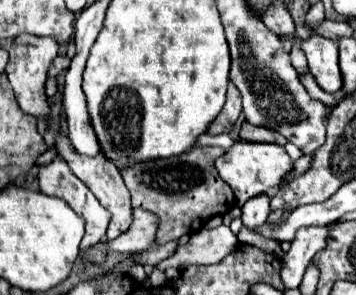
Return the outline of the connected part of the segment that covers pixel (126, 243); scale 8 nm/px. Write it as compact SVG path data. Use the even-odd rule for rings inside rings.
M134 209L134 219L128 231L124 231L120 237L112 241L106 241L104 245L110 251L118 251L118 253L144 251L152 245L156 227L158 227L158 217L154 213L146 213L144 209Z

